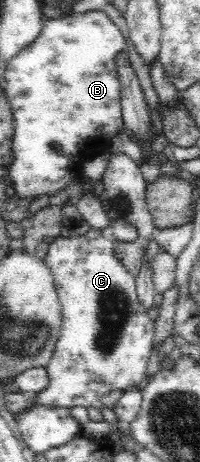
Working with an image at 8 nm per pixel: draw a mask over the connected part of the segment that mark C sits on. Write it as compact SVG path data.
M90 227L84 234L58 236L49 244L45 259L56 285L57 297L61 306L62 330L56 342L54 354L46 365L49 385L36 394L35 406L54 406L87 409L101 409L101 398L112 391L122 392L138 385L146 377L148 359L154 343L154 321L148 317L137 297L136 277L122 265L114 248L102 229Z

